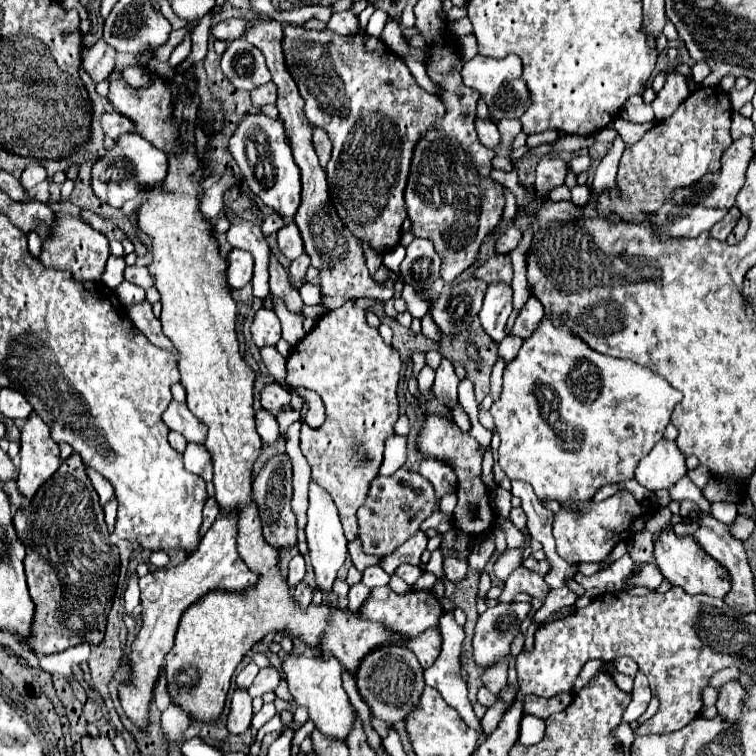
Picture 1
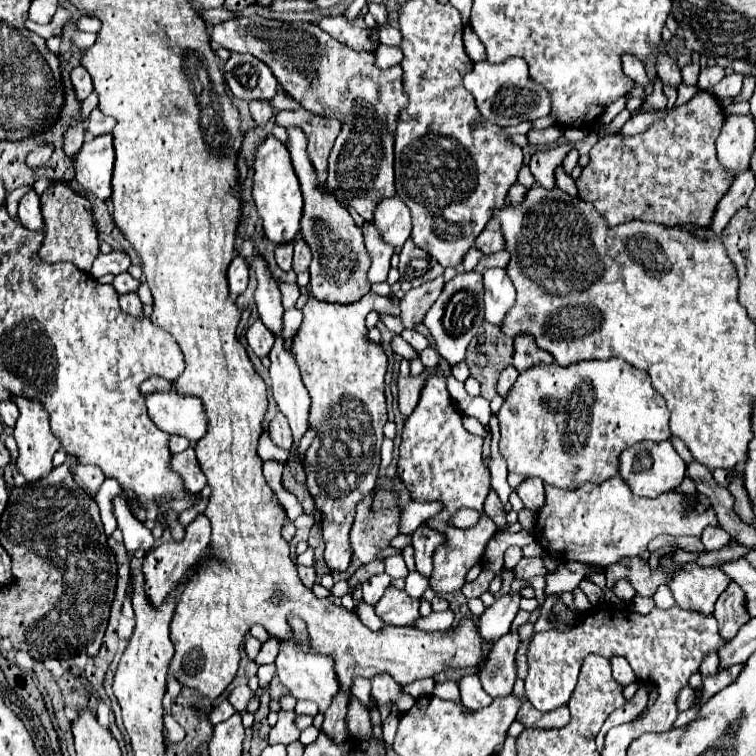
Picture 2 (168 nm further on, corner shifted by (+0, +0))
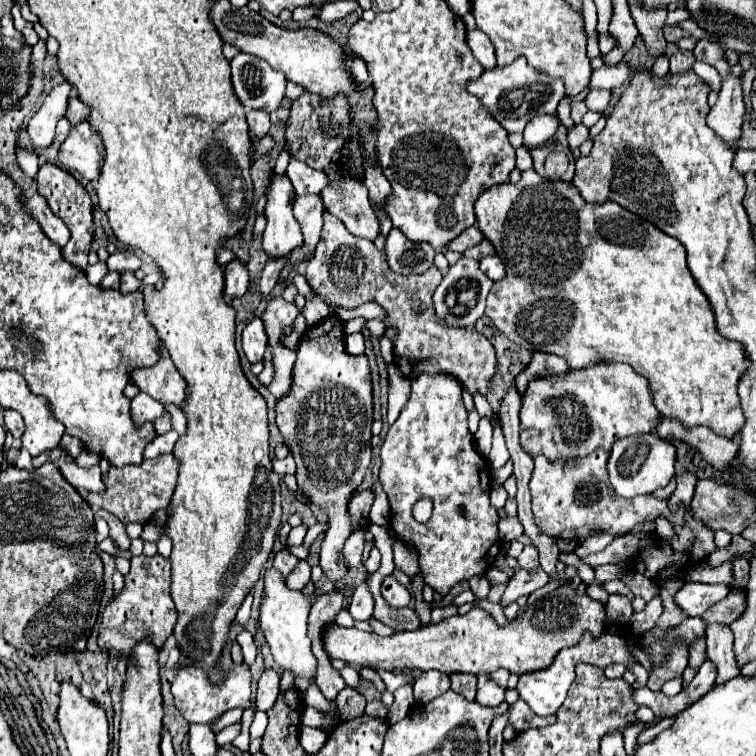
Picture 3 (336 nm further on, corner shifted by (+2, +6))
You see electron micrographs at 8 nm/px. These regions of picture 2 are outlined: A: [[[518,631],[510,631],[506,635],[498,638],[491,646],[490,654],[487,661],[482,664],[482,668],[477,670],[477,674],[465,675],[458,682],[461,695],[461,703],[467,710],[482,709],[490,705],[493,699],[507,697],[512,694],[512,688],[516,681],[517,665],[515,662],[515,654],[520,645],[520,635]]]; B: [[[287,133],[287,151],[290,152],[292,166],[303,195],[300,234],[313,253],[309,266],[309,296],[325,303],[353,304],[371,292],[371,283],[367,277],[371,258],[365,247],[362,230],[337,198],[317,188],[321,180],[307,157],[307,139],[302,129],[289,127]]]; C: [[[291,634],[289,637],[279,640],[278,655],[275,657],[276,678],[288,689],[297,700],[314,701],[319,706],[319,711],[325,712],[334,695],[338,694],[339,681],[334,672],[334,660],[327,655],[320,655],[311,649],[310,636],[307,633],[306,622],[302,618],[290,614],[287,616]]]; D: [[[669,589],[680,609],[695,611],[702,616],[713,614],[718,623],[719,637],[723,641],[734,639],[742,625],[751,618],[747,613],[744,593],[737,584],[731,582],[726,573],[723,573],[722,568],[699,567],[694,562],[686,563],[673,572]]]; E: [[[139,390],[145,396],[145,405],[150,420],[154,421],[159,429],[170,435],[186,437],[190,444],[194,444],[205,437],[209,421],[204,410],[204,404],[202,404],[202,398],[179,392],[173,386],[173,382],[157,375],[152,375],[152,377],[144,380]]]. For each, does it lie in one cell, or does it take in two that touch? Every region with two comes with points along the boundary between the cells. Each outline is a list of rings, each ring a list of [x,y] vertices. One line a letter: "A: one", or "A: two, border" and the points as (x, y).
A: two, border (478, 674), (481, 686), (493, 698)
B: one
C: one
D: two, border (731, 582), (715, 600), (713, 614)
E: two, border (172, 385), (167, 390), (154, 390), (145, 396)

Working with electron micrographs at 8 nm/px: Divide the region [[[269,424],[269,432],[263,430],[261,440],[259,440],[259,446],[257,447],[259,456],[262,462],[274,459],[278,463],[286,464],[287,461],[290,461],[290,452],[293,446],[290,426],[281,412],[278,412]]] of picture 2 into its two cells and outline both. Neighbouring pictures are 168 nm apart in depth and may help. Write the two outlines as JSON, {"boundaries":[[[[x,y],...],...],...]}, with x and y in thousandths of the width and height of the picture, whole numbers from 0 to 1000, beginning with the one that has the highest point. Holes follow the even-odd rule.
{"boundaries":[[[[368,545],[356,561],[356,581],[361,583],[365,590],[384,599],[385,591],[388,590],[388,575],[382,561],[380,561],[378,552],[374,550],[374,546]]],[[[348,569],[340,595],[347,611],[362,607],[362,610],[368,610],[368,612],[378,614],[380,610],[384,610],[384,599],[365,590],[365,587],[356,581],[356,571],[352,569]]]]}

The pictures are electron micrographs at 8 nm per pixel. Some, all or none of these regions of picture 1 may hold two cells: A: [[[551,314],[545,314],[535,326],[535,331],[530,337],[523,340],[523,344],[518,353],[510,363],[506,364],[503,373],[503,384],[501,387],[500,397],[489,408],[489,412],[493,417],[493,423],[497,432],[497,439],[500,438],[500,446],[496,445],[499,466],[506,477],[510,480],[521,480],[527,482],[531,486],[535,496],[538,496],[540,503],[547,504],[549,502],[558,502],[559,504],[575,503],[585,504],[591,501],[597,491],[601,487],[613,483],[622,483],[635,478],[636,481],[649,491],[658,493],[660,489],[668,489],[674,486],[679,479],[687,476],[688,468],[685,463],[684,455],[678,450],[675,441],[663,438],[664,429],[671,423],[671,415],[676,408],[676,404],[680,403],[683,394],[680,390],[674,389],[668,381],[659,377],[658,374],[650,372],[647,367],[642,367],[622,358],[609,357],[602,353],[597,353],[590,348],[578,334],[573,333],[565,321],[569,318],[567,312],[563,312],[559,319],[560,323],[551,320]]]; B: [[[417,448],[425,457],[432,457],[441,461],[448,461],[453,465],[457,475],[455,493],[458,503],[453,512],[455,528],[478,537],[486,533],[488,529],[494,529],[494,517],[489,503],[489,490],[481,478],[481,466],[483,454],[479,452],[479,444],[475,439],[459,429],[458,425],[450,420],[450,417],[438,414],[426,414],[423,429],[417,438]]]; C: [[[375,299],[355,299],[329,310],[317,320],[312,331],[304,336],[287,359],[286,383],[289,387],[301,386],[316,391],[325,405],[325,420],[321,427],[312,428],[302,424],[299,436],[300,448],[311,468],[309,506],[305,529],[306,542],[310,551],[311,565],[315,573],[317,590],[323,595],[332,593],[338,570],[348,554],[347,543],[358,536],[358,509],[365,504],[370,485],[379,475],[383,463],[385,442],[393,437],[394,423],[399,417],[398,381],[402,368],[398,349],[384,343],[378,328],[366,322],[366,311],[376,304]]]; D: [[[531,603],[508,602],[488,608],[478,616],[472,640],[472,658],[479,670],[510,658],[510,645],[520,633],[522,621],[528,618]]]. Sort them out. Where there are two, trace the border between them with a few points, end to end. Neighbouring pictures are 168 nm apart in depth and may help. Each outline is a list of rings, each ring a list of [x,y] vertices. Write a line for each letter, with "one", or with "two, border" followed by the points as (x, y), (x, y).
A: two, border (662, 437), (639, 461), (635, 468), (635, 477)
B: one
C: two, border (311, 482), (314, 481), (331, 496), (341, 522), (342, 532), (347, 541)
D: one

